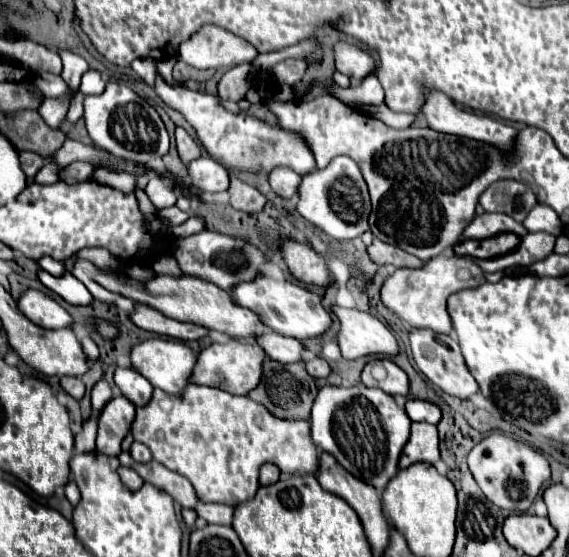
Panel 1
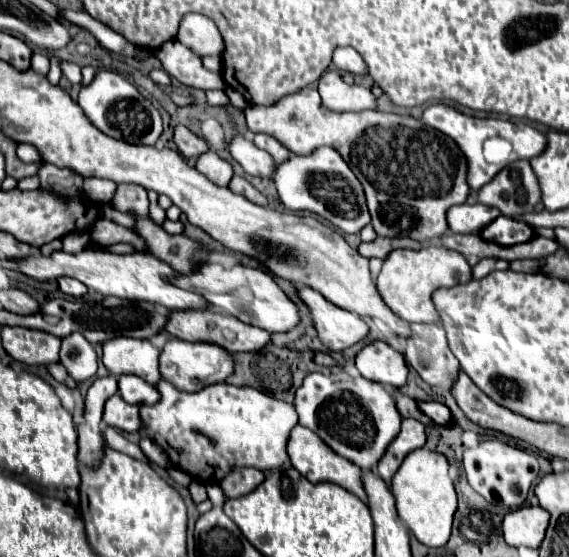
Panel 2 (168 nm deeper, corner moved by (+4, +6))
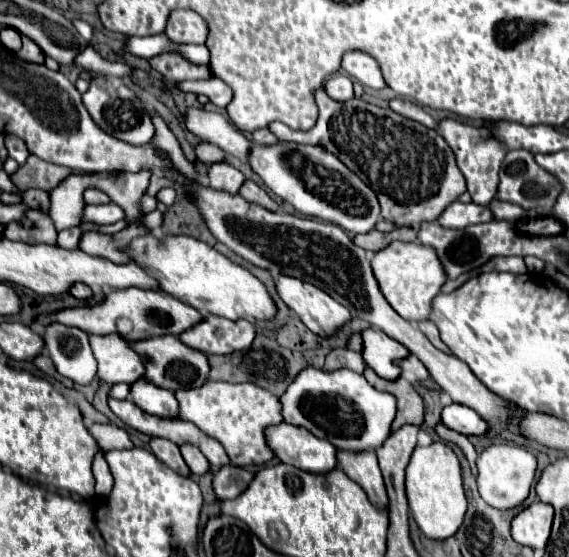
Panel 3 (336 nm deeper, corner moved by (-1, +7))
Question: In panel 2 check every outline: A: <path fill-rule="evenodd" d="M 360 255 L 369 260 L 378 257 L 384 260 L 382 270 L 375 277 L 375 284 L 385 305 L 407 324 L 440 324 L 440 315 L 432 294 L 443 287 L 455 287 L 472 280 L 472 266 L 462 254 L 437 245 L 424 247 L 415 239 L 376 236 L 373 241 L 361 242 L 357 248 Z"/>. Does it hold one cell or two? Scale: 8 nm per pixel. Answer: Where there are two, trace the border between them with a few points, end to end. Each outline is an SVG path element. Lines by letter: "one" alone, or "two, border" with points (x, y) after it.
A: two, border (423, 247), (418, 249), (397, 248), (385, 260)

